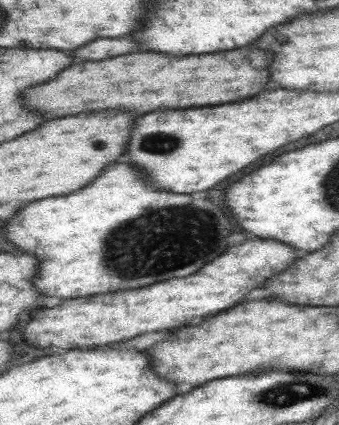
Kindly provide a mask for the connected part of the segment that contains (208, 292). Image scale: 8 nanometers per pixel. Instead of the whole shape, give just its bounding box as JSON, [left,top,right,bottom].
[26,239,300,349]

